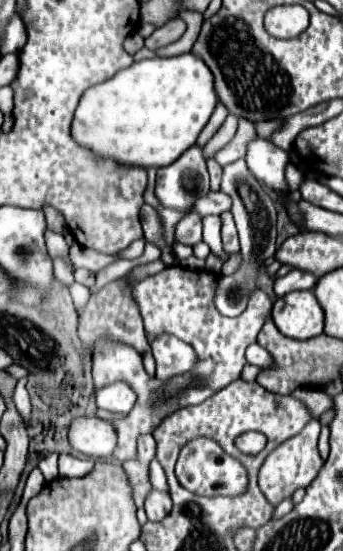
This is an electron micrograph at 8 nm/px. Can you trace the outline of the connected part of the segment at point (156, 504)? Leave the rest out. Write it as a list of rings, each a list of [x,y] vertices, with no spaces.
[[[151,489],[145,499],[145,511],[151,521],[161,521],[171,511],[171,497],[167,491]]]

